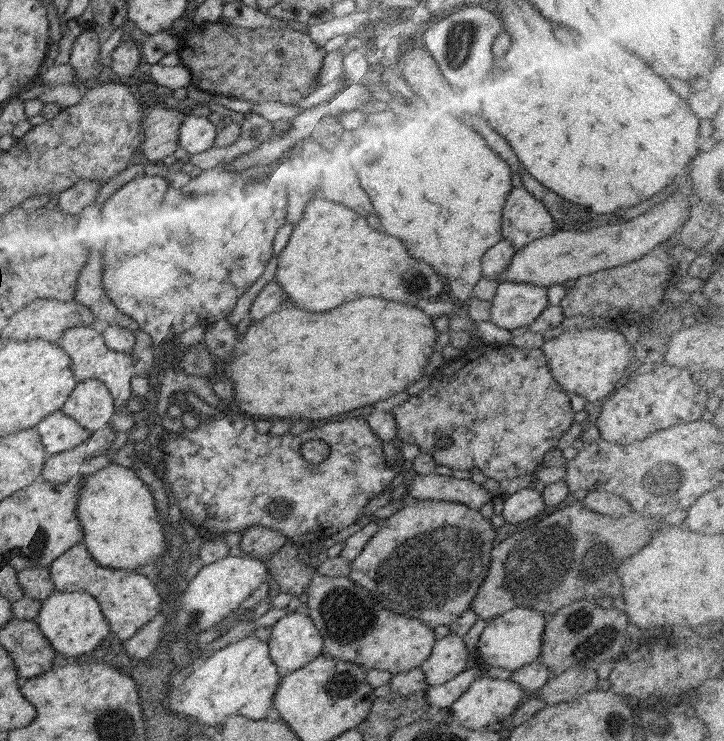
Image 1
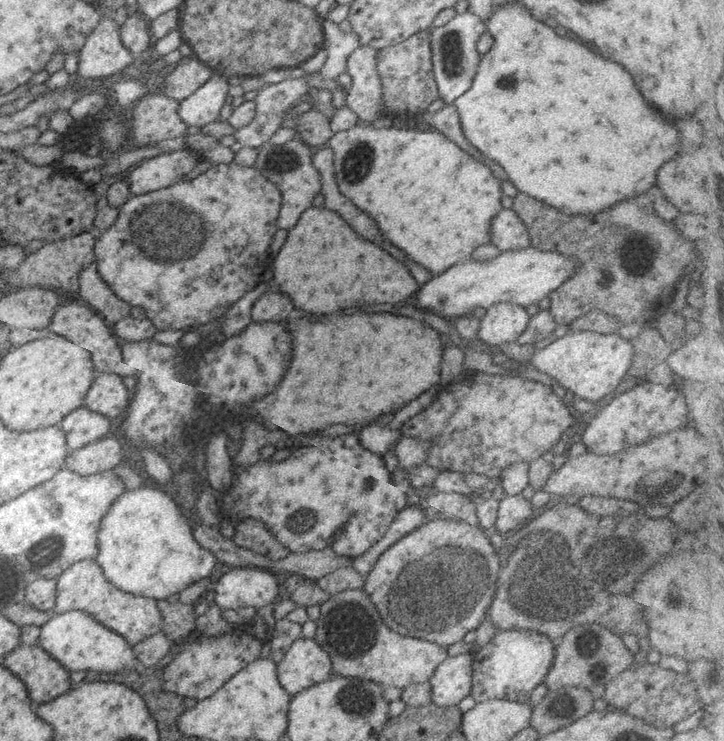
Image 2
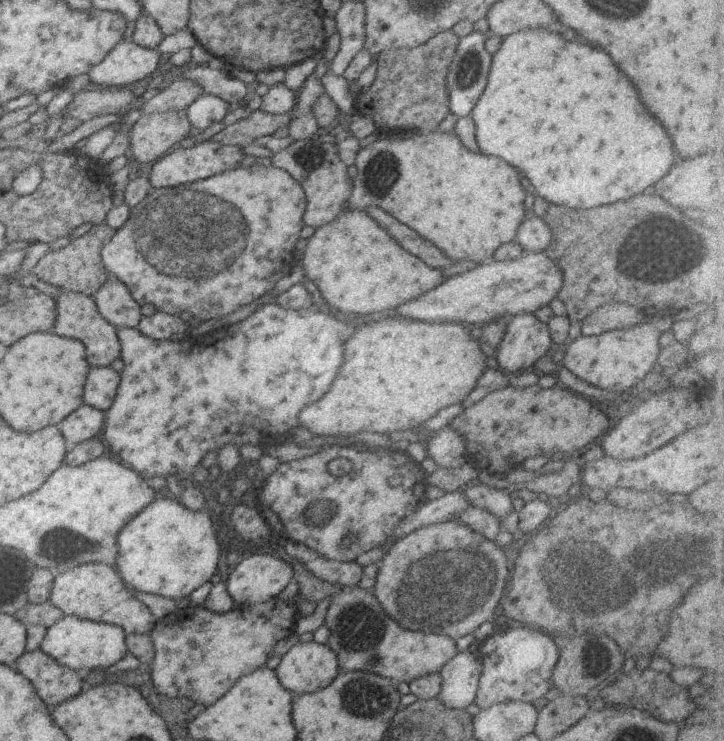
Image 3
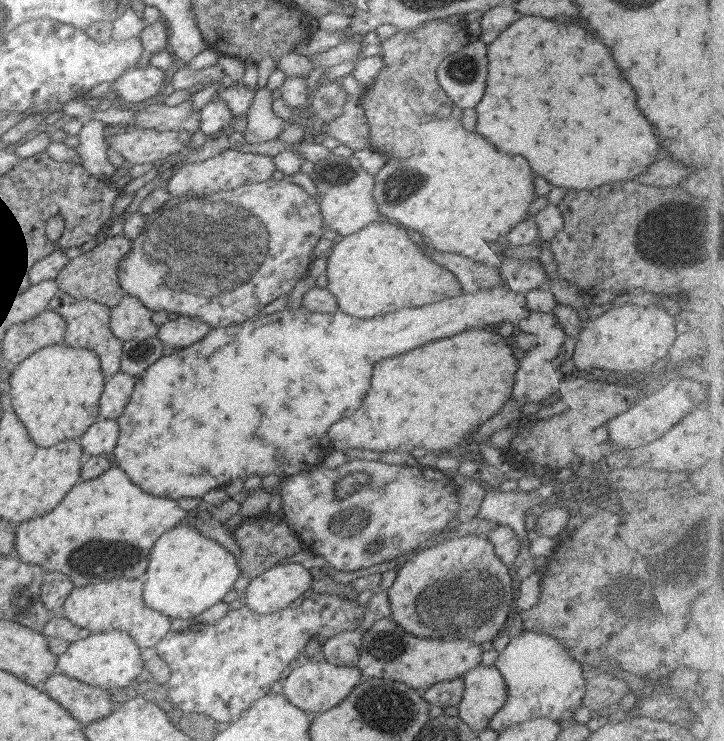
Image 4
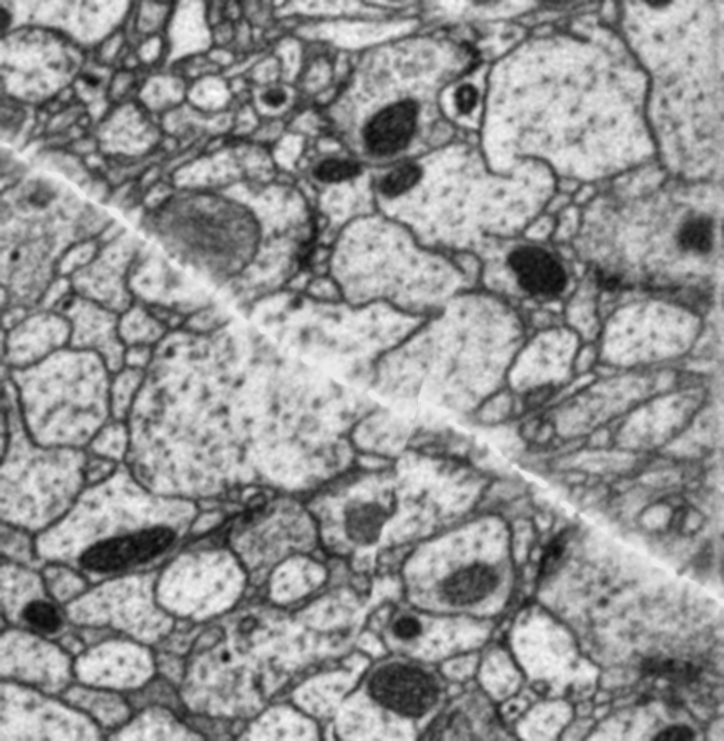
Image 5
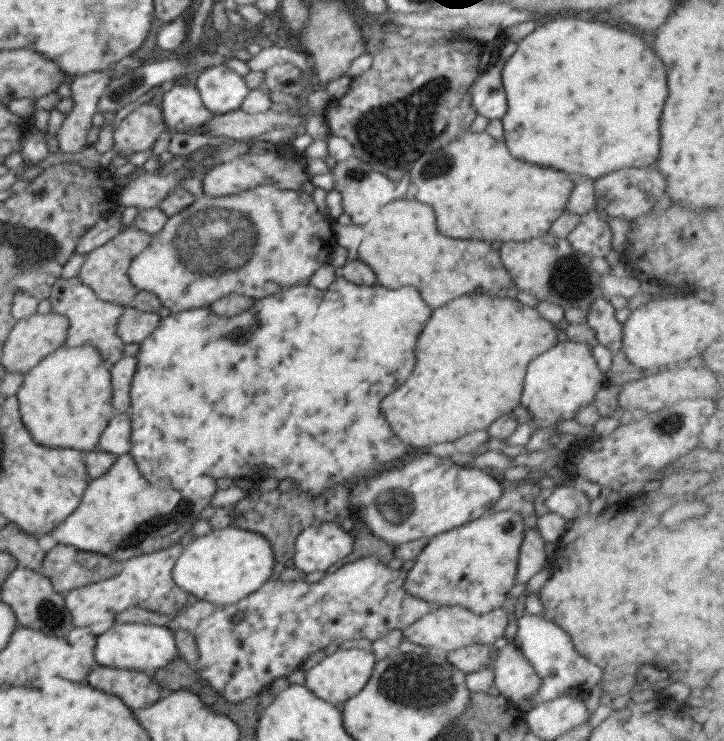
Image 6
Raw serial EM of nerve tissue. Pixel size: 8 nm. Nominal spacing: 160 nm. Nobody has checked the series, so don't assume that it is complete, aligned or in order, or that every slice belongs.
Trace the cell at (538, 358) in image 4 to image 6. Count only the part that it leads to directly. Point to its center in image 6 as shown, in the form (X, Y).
(563, 379)

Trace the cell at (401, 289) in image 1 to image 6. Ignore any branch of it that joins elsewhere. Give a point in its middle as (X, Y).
(399, 240)

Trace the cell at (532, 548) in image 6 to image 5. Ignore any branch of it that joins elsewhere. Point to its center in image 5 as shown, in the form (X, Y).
(524, 535)

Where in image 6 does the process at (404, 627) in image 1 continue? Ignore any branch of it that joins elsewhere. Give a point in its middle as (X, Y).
(446, 629)

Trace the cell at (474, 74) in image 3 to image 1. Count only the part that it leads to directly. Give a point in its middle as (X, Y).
(460, 43)

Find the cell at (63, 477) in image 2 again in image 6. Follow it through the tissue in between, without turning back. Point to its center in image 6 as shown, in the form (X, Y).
(121, 516)

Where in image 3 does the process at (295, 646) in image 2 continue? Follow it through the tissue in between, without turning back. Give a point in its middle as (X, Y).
(307, 668)

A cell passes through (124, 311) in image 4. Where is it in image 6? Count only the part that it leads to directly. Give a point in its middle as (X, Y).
(132, 327)

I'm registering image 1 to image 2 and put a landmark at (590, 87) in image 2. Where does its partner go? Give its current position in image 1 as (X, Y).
(614, 76)

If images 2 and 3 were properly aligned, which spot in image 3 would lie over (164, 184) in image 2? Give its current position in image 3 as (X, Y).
(172, 187)

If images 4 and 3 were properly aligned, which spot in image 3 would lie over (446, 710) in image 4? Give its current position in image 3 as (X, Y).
(440, 697)

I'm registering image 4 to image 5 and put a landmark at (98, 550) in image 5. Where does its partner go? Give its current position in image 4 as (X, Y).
(102, 549)

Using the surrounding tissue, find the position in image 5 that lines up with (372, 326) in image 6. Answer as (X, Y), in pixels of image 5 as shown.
(356, 341)

